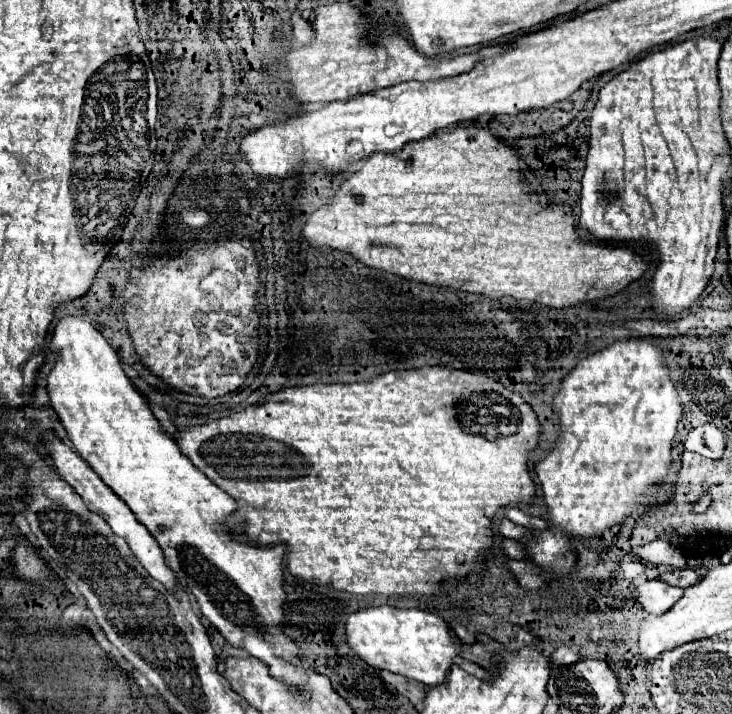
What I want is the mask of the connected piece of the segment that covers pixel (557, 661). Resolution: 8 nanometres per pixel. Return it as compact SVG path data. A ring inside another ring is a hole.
M561 644L561 646L551 654L551 664L553 664L553 666L575 664L577 660L581 660L581 656L579 656L579 646L567 646L567 644Z

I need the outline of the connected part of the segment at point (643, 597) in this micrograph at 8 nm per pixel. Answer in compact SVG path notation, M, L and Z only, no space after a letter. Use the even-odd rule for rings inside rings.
M647 580L637 586L637 600L649 614L663 614L683 596L681 586L671 586L663 580Z

